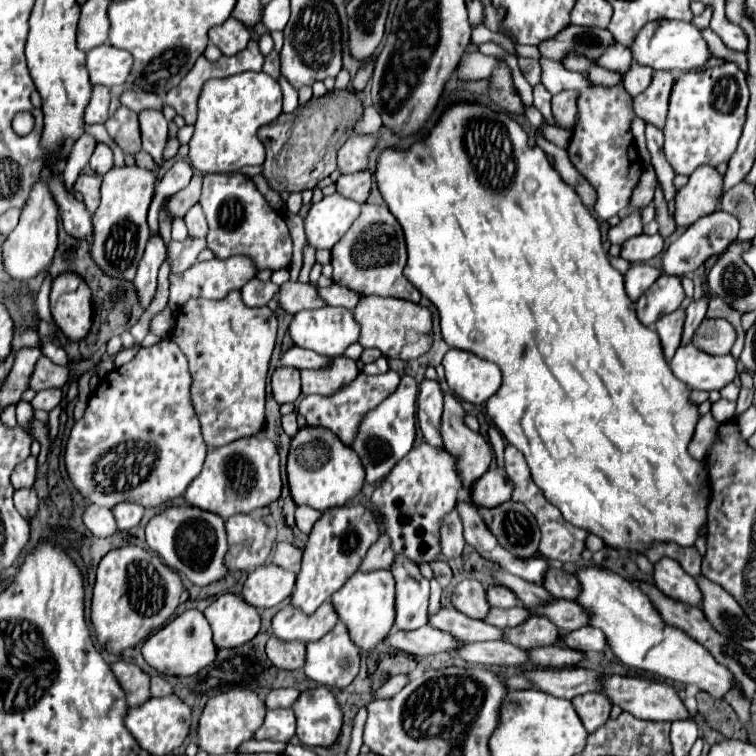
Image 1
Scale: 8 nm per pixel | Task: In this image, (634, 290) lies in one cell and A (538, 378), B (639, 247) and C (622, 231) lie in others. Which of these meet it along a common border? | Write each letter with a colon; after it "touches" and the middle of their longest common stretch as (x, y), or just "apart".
A: touches (625, 290)
B: touches (638, 262)
C: apart

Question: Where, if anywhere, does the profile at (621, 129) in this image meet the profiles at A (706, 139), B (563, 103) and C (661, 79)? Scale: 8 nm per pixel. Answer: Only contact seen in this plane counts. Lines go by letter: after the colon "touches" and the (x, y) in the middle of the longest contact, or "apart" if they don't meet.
A: apart
B: touches (576, 102)
C: touches (632, 107)

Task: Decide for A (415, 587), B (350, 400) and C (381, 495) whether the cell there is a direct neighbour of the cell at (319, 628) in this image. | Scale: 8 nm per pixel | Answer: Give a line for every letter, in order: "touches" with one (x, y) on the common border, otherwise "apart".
A: apart
B: apart
C: apart

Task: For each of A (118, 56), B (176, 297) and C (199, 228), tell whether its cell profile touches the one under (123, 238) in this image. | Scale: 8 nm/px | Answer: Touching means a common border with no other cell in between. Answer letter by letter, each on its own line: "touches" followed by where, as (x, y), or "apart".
A: apart
B: apart
C: apart

